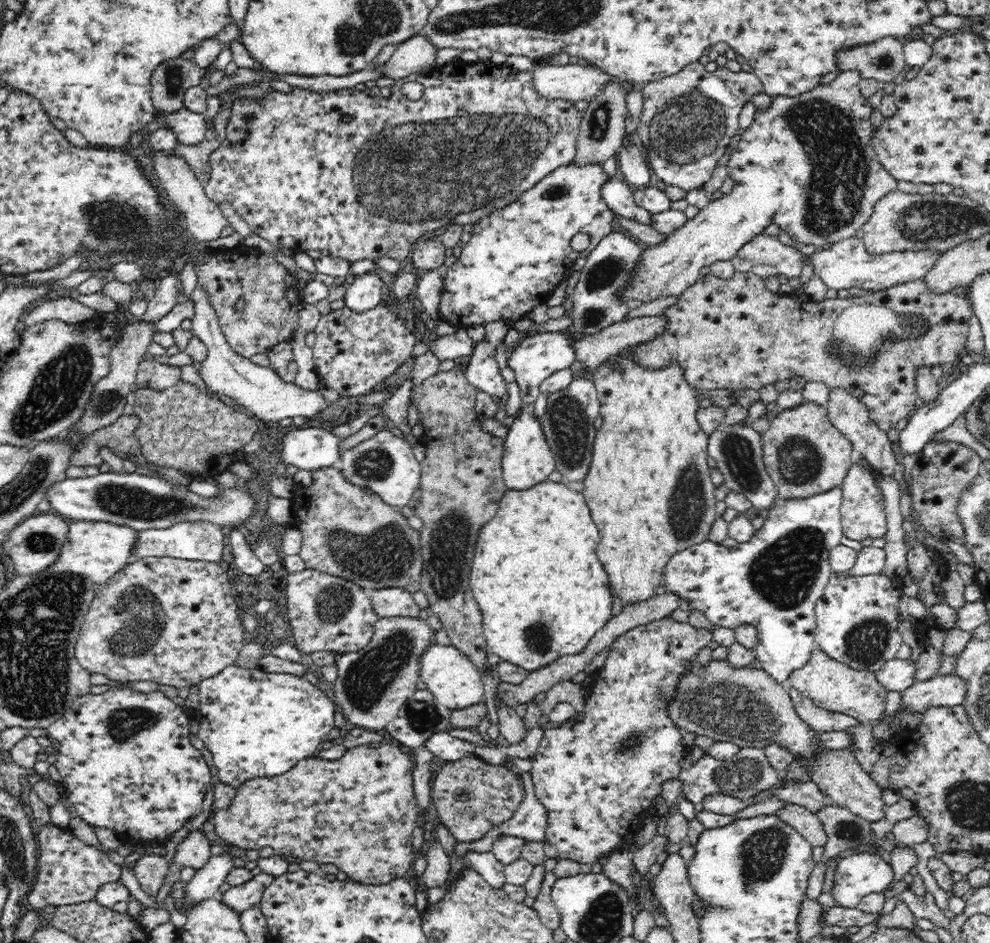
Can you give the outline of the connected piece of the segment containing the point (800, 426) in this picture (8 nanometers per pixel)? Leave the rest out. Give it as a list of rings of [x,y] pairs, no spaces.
[[[804,402],[798,404],[796,408],[779,411],[769,421],[768,429],[761,434],[761,439],[763,440],[763,463],[776,485],[778,497],[785,500],[810,498],[832,490],[841,484],[852,465],[850,454],[852,454],[853,446],[830,422],[825,405]]]

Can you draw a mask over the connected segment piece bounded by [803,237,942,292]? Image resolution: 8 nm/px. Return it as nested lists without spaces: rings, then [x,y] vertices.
[[[853,237],[835,243],[828,250],[819,249],[810,256],[803,256],[803,262],[804,264],[812,263],[813,273],[820,276],[820,280],[826,284],[827,288],[834,288],[837,291],[861,288],[880,292],[896,284],[922,279],[940,256],[942,253],[936,253],[936,251],[905,251],[870,255],[865,250],[863,241]]]

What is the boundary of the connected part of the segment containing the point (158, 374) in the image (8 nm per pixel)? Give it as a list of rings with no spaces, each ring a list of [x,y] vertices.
[[[145,358],[138,364],[137,380],[139,388],[164,391],[182,381],[181,367],[166,365],[154,359]]]

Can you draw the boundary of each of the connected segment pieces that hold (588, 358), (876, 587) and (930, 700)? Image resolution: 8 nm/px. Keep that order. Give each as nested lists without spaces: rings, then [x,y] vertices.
[[[665,316],[620,321],[594,334],[578,333],[573,340],[575,359],[595,368],[626,348],[649,341],[665,331]]]
[[[834,573],[815,607],[815,643],[818,649],[830,656],[830,659],[838,660],[850,668],[872,672],[880,670],[888,660],[897,657],[904,644],[898,631],[898,624],[901,623],[899,604],[903,595],[902,581],[893,580],[884,573],[867,576]]]
[[[954,673],[934,675],[928,680],[917,681],[902,692],[901,711],[898,717],[903,715],[906,708],[923,715],[930,707],[960,706],[966,692],[968,692],[966,681]]]

